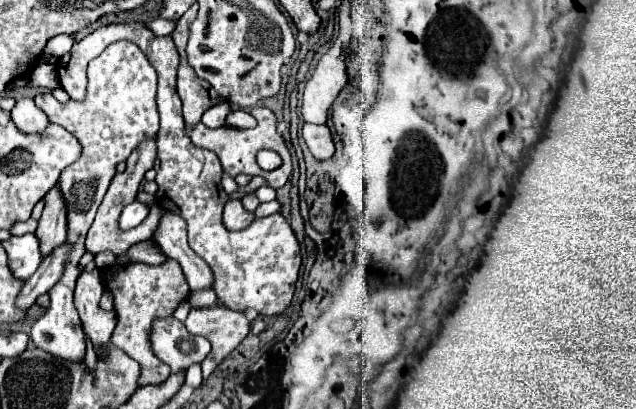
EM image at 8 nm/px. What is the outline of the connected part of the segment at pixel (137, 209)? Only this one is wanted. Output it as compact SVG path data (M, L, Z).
M132 202L128 204L122 214L120 214L120 230L130 230L130 228L136 228L144 218L148 216L148 206L146 204L140 204L140 202Z

